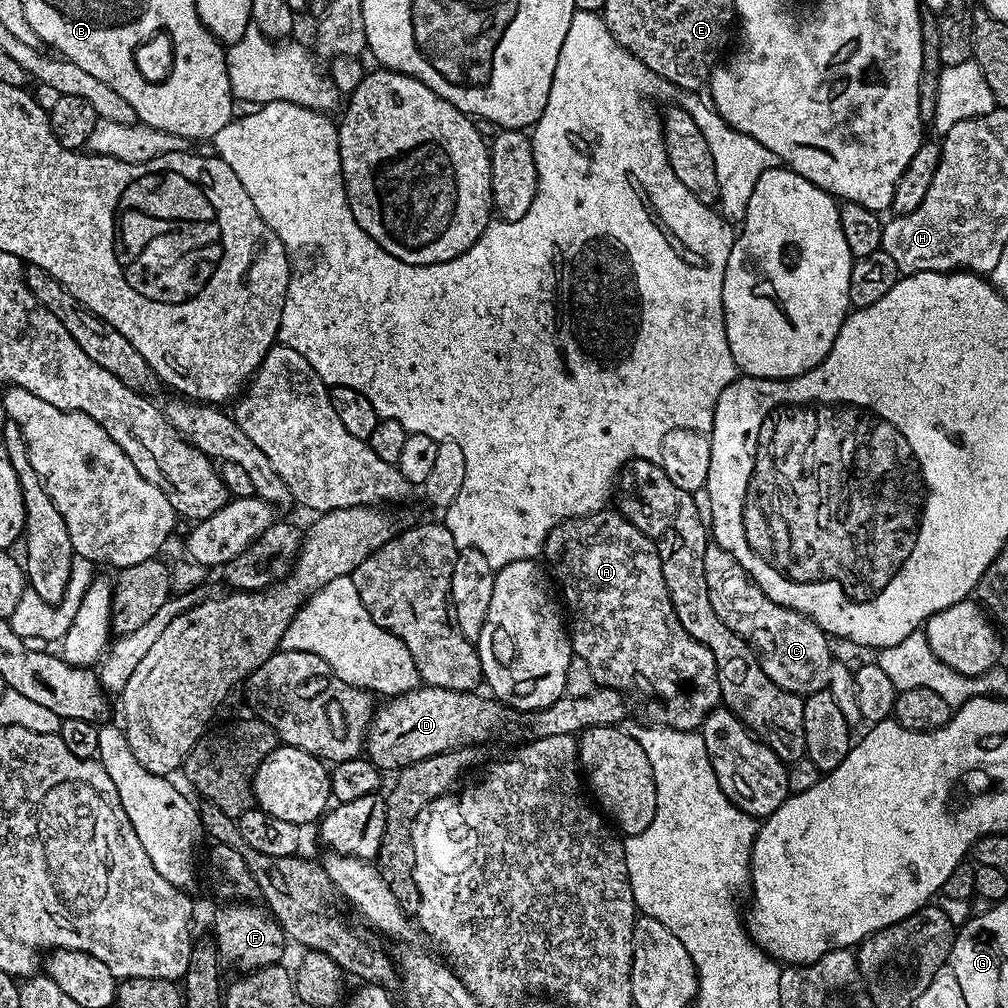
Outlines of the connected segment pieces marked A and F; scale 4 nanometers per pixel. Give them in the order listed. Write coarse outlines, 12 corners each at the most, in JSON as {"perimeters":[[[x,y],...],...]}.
{"perimeters":[[[619,510],[544,540],[572,651],[645,721],[721,703],[656,543]],[[228,902],[214,943],[247,974],[279,964],[286,937],[267,907]]]}

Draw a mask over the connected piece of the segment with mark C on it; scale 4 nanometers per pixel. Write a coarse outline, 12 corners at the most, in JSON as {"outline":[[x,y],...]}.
{"outline":[[722,546],[704,555],[714,614],[766,678],[805,698],[828,687],[829,637],[774,602]]}

